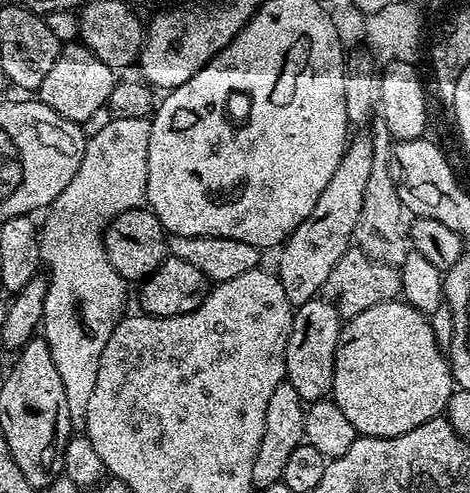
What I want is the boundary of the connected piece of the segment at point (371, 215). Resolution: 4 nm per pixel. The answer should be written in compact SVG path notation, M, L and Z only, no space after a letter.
M384 125L375 126L372 131L374 153L372 155L372 177L368 177L368 186L364 189L364 205L360 205L360 217L356 221L354 243L368 257L384 261L388 265L401 268L403 261L412 254L410 246L410 224L406 206L400 201L396 181L390 172L392 140Z

